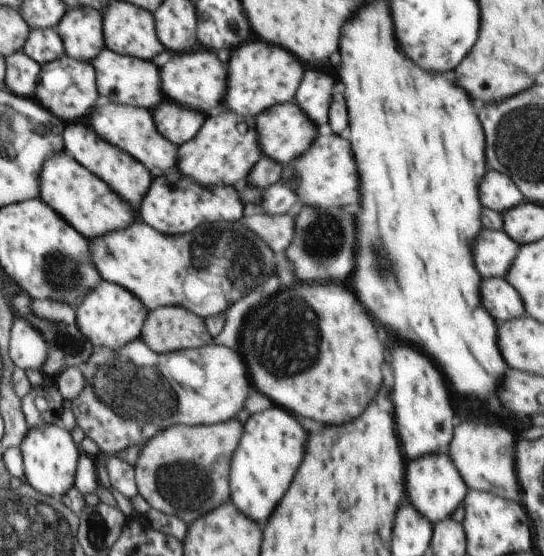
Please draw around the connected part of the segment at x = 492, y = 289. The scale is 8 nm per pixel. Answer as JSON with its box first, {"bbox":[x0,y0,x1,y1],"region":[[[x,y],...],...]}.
{"bbox":[480,277,526,321],"region":[[[505,277],[484,279],[480,295],[482,295],[482,305],[490,311],[490,315],[496,321],[508,321],[526,315],[521,295]]]}

